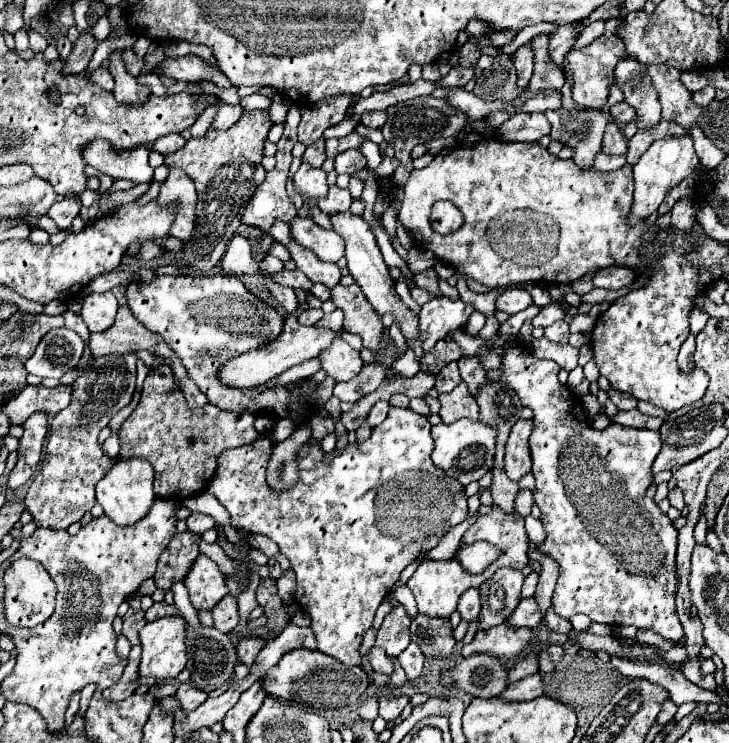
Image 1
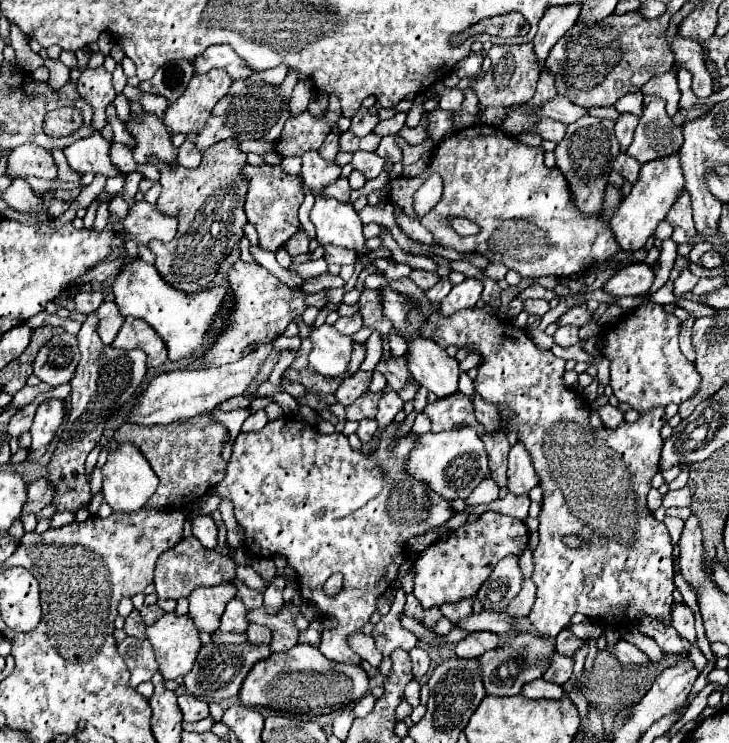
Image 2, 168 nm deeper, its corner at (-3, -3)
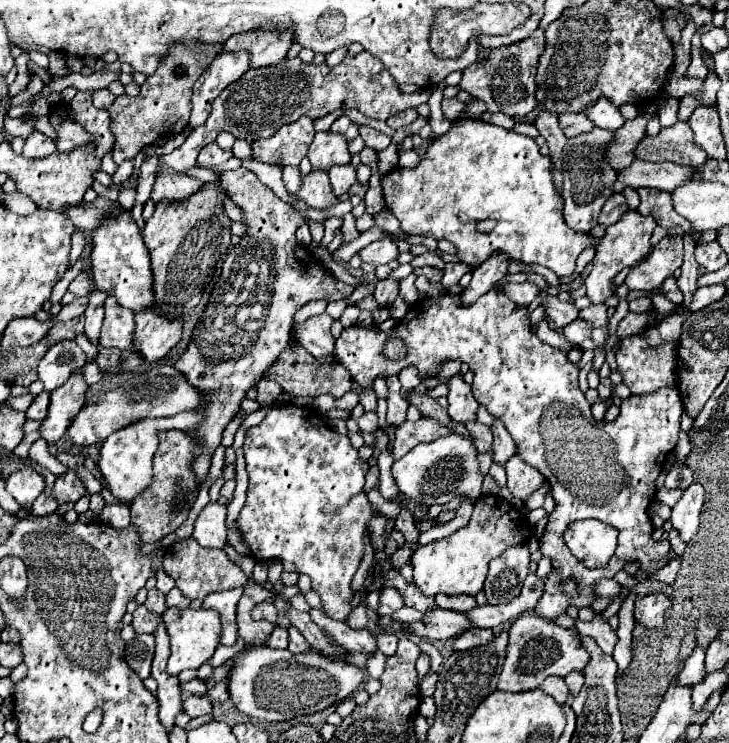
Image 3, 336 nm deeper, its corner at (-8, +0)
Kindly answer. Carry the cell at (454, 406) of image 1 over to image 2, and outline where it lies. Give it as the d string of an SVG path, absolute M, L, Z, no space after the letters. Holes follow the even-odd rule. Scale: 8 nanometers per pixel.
M461 392L441 398L435 404L427 404L423 414L431 420L431 432L453 430L453 428L461 428L461 426L475 428L479 436L483 436L483 432L485 432L483 426L475 420L469 398L463 396Z

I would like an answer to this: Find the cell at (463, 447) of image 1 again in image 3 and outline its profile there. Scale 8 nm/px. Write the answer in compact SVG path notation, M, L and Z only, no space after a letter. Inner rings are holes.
M448 433L436 441L416 445L402 459L394 461L392 475L404 495L428 507L448 503L454 497L468 497L470 501L476 501L482 495L482 473L478 467L476 445L472 439L458 433Z

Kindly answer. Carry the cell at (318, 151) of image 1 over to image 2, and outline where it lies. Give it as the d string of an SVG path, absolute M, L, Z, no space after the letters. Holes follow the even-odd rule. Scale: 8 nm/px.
M331 132L331 134L327 134L323 146L319 148L319 154L321 154L325 160L335 160L337 152L339 152L339 134L337 134L337 132Z

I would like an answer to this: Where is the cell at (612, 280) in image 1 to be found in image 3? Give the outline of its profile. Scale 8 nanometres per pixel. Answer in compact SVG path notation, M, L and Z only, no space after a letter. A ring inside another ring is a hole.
M664 237L652 251L652 255L634 267L628 277L628 289L636 291L652 291L662 285L662 281L672 275L682 265L682 239L680 237Z

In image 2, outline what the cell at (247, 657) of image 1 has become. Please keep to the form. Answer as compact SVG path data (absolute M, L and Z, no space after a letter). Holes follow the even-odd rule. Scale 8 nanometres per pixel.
M249 624L247 630L247 640L255 646L259 644L269 644L271 642L271 630L267 626L259 626L259 624Z

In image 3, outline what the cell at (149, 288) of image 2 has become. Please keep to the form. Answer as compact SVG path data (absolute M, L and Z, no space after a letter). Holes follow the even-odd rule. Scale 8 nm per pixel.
M132 215L108 219L92 233L92 279L96 289L112 295L118 303L134 313L154 309L154 275L150 267L150 255L142 241L142 233Z

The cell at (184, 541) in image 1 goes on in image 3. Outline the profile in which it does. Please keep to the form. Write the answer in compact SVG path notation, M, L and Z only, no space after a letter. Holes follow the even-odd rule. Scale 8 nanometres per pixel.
M194 537L178 541L166 549L164 571L168 577L172 577L176 581L176 587L188 599L204 599L208 593L214 593L214 591L244 587L248 581L244 571L228 559L224 549L204 549L196 543Z

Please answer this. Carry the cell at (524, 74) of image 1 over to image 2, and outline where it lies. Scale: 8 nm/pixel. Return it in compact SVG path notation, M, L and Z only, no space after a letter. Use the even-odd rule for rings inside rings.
M551 6L551 10L545 12L533 40L537 62L541 66L545 64L545 58L549 56L549 50L555 46L555 42L577 22L579 10L581 6Z

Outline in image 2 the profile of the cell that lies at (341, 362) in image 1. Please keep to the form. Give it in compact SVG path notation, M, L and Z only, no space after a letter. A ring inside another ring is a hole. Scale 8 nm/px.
M315 326L309 336L313 348L309 352L309 366L323 376L339 376L347 370L351 360L351 338L339 334L333 326Z

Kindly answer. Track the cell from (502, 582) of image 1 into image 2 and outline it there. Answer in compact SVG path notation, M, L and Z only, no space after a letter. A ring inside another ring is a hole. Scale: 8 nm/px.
M507 556L497 562L491 576L483 582L477 592L485 610L503 612L505 606L519 594L523 582L523 574L519 570L519 558Z

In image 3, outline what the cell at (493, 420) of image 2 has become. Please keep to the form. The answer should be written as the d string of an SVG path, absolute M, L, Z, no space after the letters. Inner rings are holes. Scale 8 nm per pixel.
M494 419L492 423L492 433L494 433L494 443L492 443L492 451L494 451L494 463L504 465L508 461L508 457L512 457L516 453L516 445L510 437L510 433L506 431L504 423L500 419Z

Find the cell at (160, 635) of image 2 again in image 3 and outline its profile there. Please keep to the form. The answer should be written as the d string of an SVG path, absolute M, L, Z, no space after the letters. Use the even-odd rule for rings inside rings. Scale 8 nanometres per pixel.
M170 607L162 615L168 637L170 637L170 657L168 657L168 673L178 675L184 669L198 669L204 661L208 661L218 647L220 637L220 615L212 609L176 609Z

